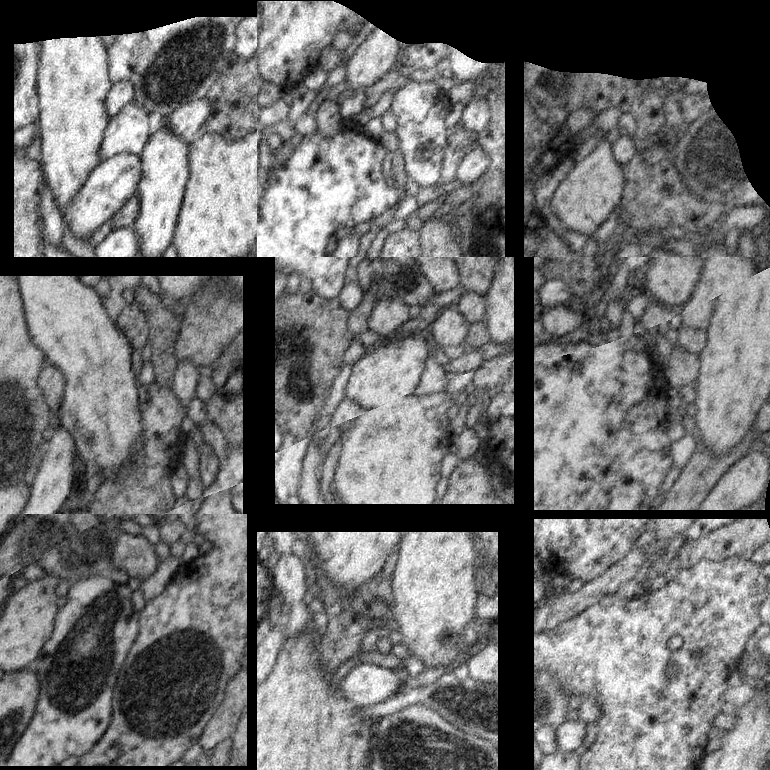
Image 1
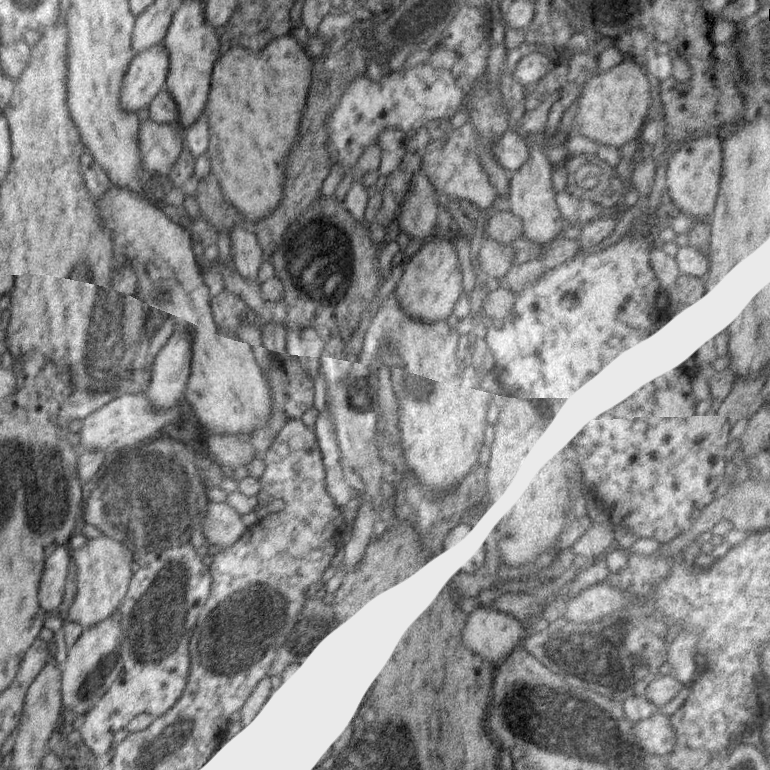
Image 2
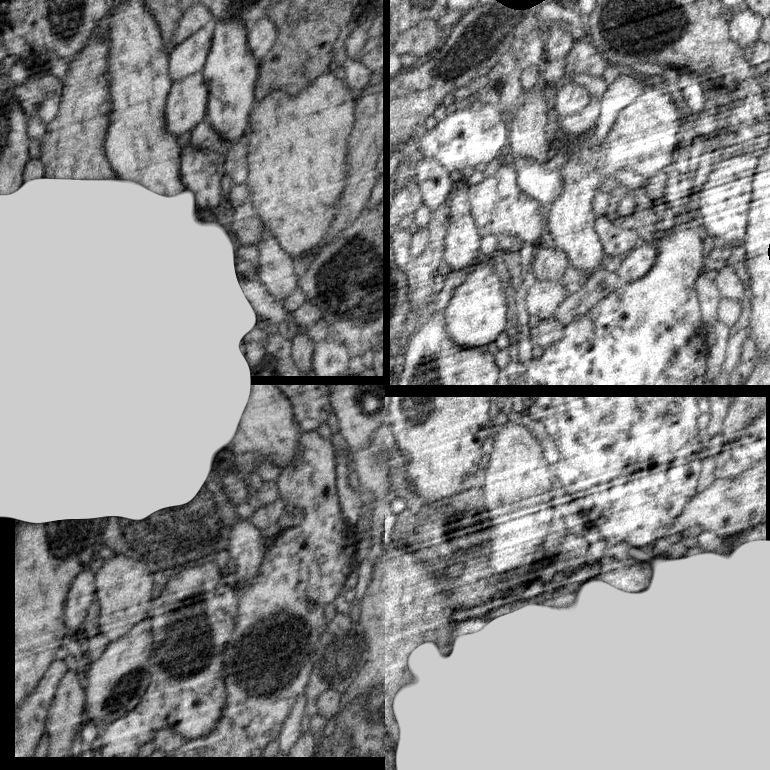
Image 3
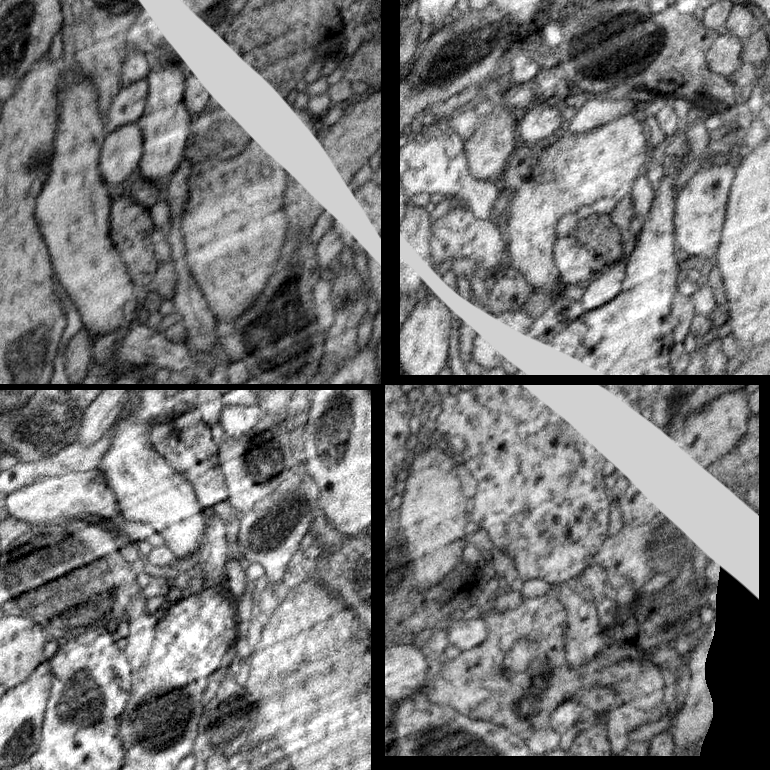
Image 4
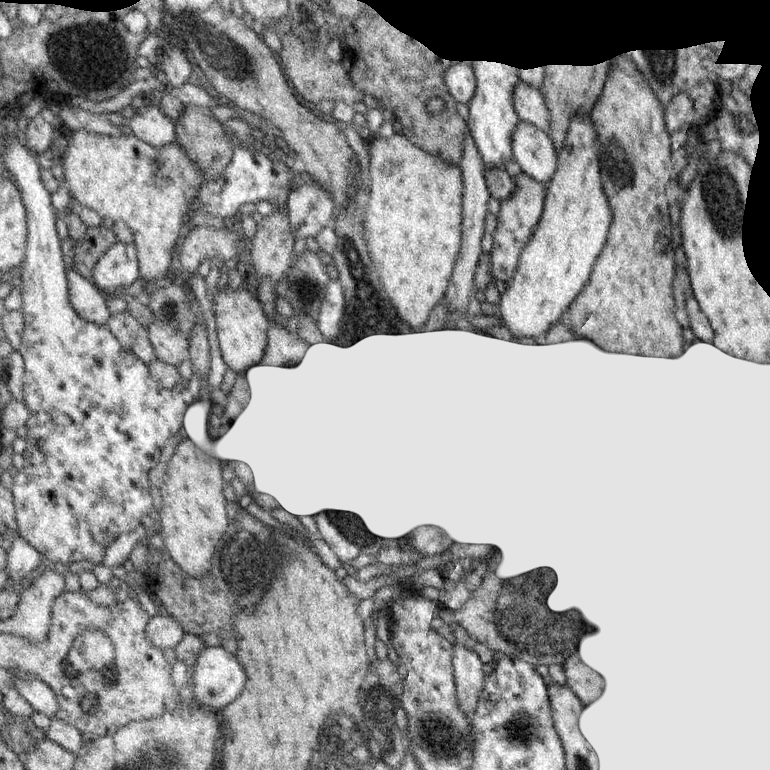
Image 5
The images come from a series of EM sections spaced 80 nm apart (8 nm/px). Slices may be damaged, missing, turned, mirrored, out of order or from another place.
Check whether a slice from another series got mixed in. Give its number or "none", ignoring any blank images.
none

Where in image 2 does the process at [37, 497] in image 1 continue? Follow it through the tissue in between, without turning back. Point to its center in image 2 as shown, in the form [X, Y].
[171, 371]

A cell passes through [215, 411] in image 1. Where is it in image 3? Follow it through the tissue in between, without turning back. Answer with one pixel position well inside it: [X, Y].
[353, 280]

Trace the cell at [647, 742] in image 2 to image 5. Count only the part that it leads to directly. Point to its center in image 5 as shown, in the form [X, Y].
[47, 762]

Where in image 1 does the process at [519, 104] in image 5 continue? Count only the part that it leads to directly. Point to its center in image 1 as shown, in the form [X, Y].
[127, 133]

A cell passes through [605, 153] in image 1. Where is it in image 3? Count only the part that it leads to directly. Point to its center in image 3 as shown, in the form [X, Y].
[644, 136]

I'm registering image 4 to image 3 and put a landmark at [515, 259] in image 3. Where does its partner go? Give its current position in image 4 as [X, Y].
[470, 291]

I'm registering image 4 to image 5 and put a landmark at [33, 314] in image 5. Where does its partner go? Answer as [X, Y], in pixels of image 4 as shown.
[662, 299]

